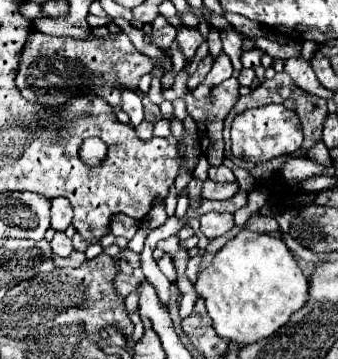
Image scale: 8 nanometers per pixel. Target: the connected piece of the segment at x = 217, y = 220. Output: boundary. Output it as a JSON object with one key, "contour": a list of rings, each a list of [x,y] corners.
{"contour":[[[205,213],[201,215],[199,223],[201,223],[201,233],[209,241],[213,241],[233,227],[233,215],[231,213]]]}

